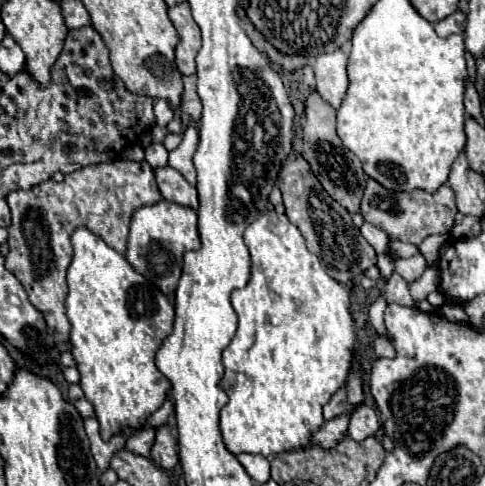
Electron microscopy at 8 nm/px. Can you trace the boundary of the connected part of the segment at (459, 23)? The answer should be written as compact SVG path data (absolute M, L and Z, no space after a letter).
M455 11L449 17L445 17L443 21L435 23L433 27L435 27L435 31L437 31L439 37L449 37L449 35L453 35L453 33L457 33L457 31L463 29L463 21L465 21L463 13L461 11Z

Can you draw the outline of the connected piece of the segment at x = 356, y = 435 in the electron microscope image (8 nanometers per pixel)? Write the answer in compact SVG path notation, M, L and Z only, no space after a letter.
M363 403L363 405L357 407L357 409L353 411L353 415L351 415L349 435L351 435L353 439L361 441L361 439L365 439L365 437L375 435L375 433L379 431L379 427L381 427L381 421L379 421L375 409Z

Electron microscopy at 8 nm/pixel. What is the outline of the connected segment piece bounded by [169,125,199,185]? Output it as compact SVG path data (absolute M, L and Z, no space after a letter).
M189 125L183 133L183 139L175 151L169 153L169 165L177 169L191 185L195 183L195 171L193 171L193 155L197 151L199 143L199 129Z

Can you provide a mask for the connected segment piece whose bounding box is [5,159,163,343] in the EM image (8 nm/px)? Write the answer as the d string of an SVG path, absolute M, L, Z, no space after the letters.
M125 159L87 165L71 175L65 175L63 183L55 183L53 179L49 179L27 191L13 191L7 195L7 203L11 209L11 251L5 257L5 269L23 283L29 301L43 313L47 331L57 343L67 341L71 329L65 313L65 269L69 267L73 257L73 231L77 227L87 227L95 235L103 237L109 247L123 255L129 239L129 221L135 209L157 203L161 199L163 197L157 187L155 173L149 163L135 163Z

